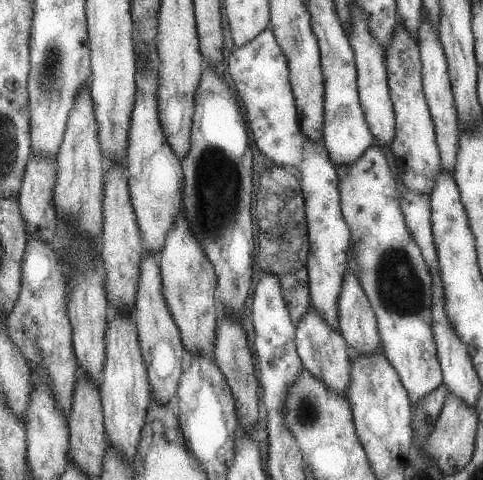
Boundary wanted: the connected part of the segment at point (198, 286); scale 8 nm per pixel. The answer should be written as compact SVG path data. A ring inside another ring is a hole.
M182 213L174 218L170 232L166 232L157 261L162 281L162 296L178 327L183 349L190 354L211 354L216 338L215 322L219 317L218 304L214 298L216 275L200 244L192 236L188 220Z

